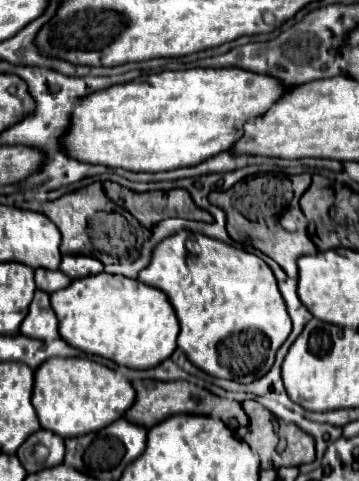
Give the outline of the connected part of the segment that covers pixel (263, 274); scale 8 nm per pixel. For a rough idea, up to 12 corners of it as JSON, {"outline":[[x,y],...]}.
{"outline":[[190,230],[154,248],[138,280],[162,290],[178,348],[230,380],[218,344],[292,332],[256,254]]}

